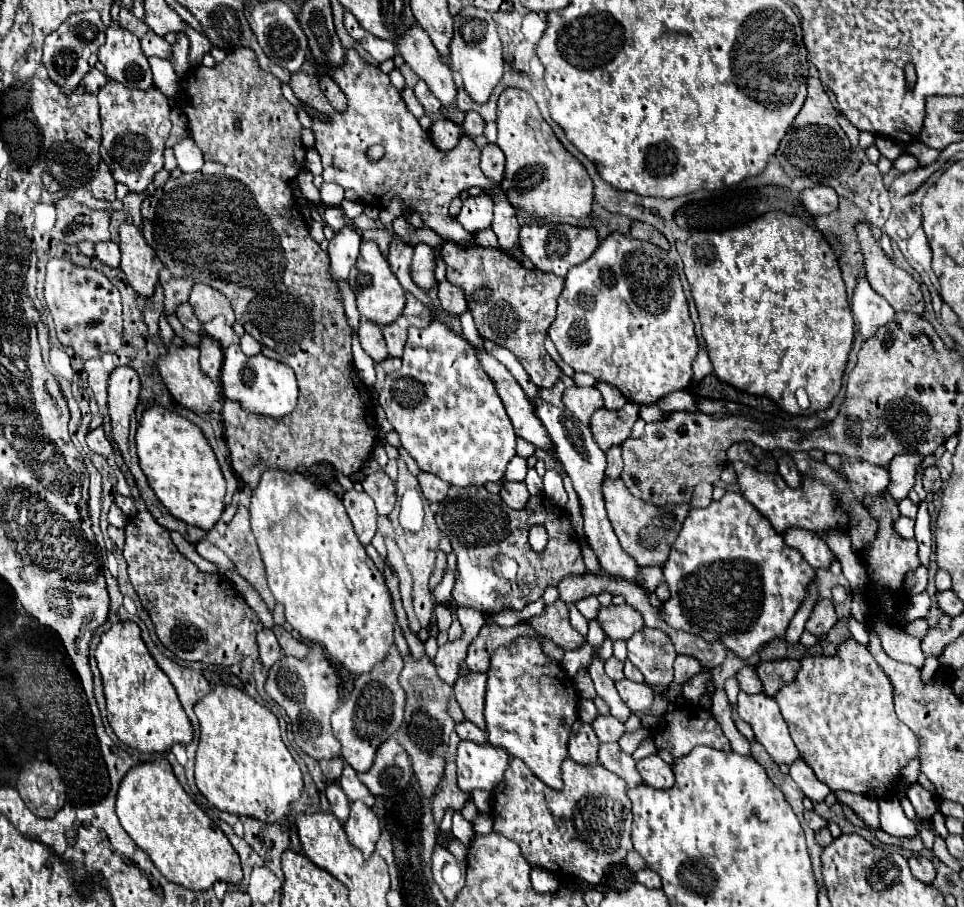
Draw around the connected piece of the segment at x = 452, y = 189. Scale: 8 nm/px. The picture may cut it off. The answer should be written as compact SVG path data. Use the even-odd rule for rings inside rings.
M356 50L346 52L346 62L340 70L332 72L334 80L342 88L348 98L346 112L336 112L328 106L324 92L318 86L316 66L312 60L302 64L302 70L292 74L290 86L294 94L306 102L308 106L330 116L330 125L322 124L314 118L314 134L316 134L316 150L322 156L322 178L324 182L340 184L344 190L354 190L364 204L384 208L394 196L400 196L406 208L420 212L424 224L438 232L444 240L468 242L474 233L465 230L450 214L450 202L472 186L480 186L488 190L494 186L482 170L480 170L480 150L470 136L462 136L460 144L450 150L438 150L428 132L420 128L418 120L406 110L406 104L400 92L392 86L388 74L384 74L378 66L364 62ZM382 144L384 156L380 160L372 160L366 152L370 146Z

